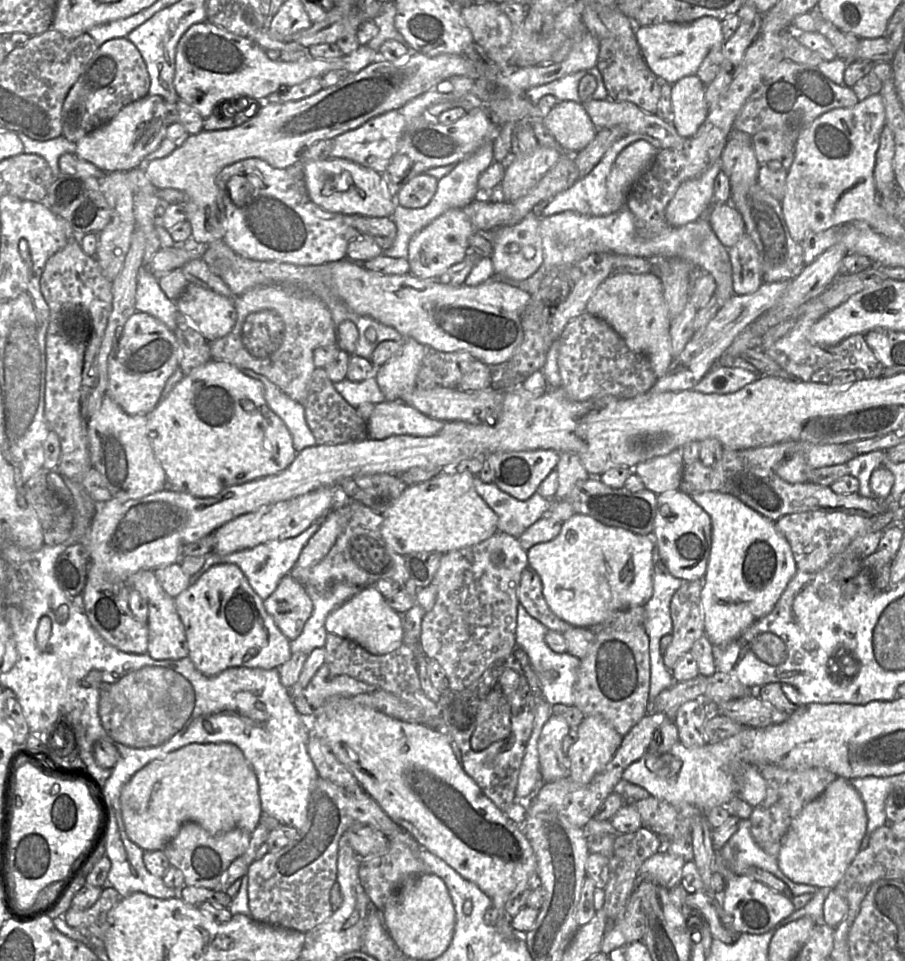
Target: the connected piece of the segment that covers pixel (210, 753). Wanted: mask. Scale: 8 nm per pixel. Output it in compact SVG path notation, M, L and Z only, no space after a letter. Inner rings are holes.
M228 742L192 743L151 761L123 786L120 805L126 834L143 851L163 850L186 822L195 822L212 835L236 828L252 833L262 815L255 772L243 752Z

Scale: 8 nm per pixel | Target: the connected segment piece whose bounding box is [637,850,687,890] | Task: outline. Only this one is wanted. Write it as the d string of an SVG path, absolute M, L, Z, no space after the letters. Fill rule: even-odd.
M660 850L644 861L637 877L643 875L653 883L670 890L680 883L682 869L686 862L682 857Z

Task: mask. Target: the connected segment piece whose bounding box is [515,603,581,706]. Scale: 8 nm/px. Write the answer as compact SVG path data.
M519 603L517 607L516 646L522 648L528 655L530 664L541 683L543 697L550 705L574 704L573 687L577 679L577 672L581 660L568 652L556 653L545 642L548 629L533 618Z

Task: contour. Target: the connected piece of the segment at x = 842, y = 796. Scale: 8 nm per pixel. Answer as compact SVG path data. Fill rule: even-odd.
M838 777L792 821L785 834L777 863L795 883L834 889L860 851L867 828L864 802L850 781Z

